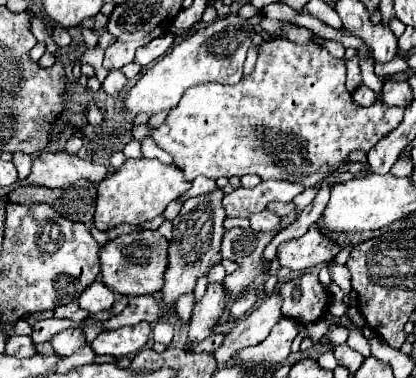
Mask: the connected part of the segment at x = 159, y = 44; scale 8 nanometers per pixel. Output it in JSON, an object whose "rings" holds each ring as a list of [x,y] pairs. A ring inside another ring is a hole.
{"rings":[[[166,32],[166,34],[162,34],[162,36],[154,38],[148,46],[142,46],[142,48],[138,50],[134,62],[140,64],[140,66],[148,66],[150,62],[158,60],[158,58],[160,58],[172,44],[174,44],[174,34]]]}

